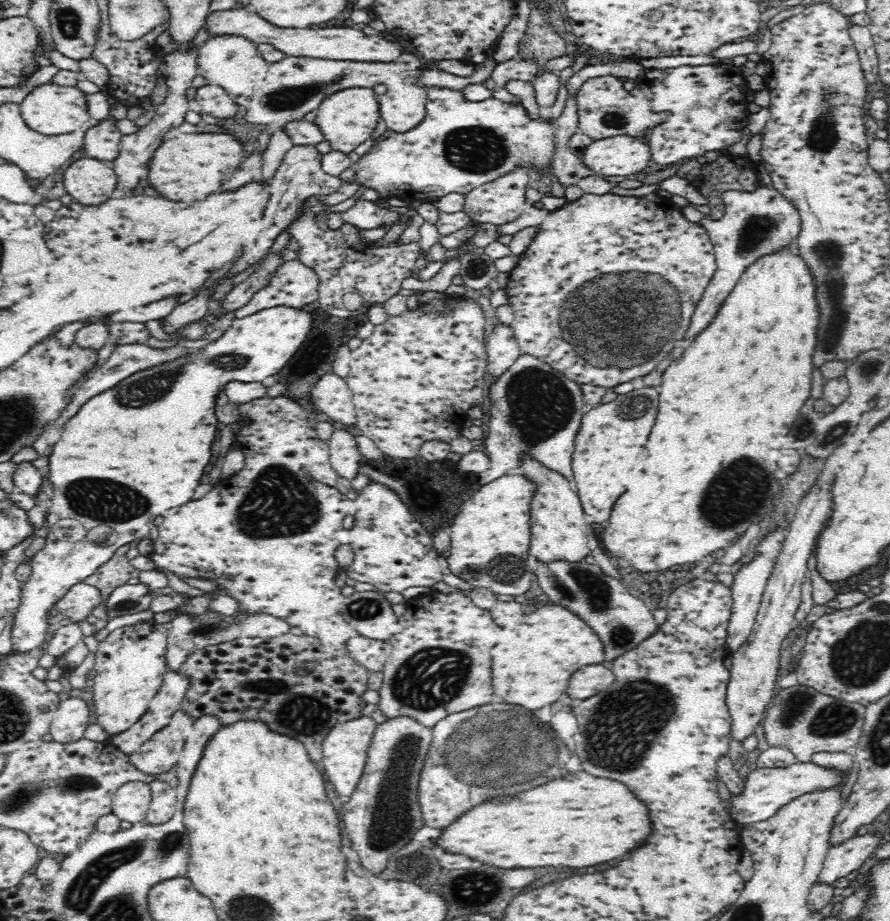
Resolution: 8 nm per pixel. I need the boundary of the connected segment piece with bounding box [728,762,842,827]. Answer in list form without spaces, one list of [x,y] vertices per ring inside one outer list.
[[[812,762],[782,768],[757,768],[742,780],[742,791],[739,794],[731,794],[731,810],[728,810],[728,814],[740,827],[746,827],[750,823],[762,822],[774,816],[782,806],[806,792],[834,788],[838,784],[842,784],[840,771],[821,768]]]

